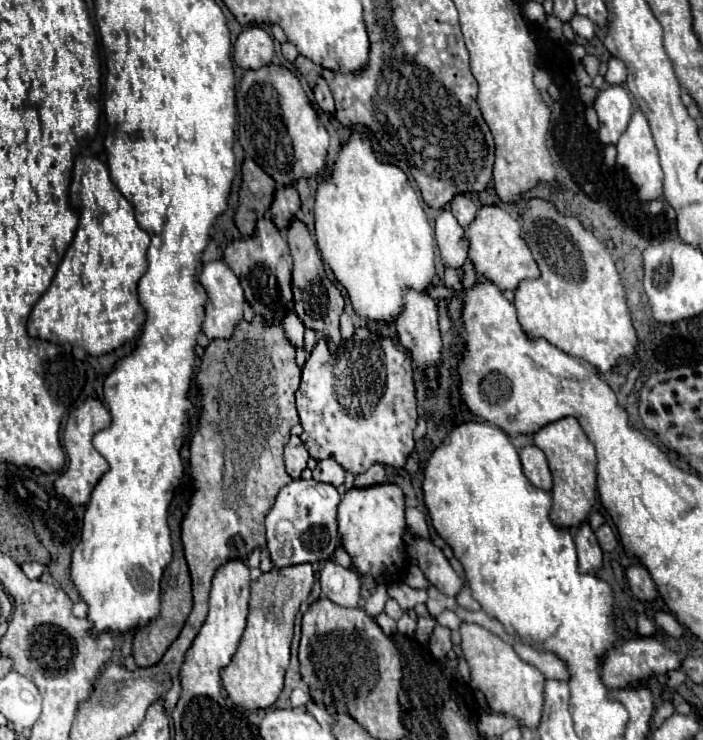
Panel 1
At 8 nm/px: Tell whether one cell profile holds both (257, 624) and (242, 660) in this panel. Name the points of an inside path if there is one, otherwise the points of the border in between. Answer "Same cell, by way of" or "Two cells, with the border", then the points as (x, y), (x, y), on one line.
Same cell, by way of (255, 631)

